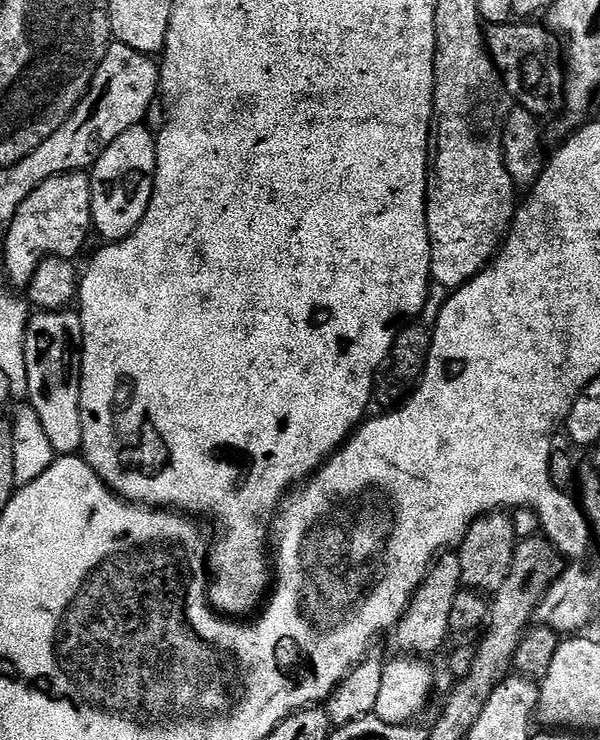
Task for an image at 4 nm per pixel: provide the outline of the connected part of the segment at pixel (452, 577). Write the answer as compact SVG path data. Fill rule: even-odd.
M445 551L433 560L423 582L416 588L408 608L395 626L396 644L404 651L401 653L412 658L428 658L431 652L438 651L447 642L450 637L450 609L461 589L460 557L455 551Z

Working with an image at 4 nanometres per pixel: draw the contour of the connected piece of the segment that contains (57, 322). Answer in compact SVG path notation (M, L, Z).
M72 310L59 312L37 311L29 315L28 328L24 332L24 353L26 354L26 378L31 411L36 412L38 422L42 422L42 430L46 430L46 438L50 438L50 446L57 457L74 456L82 449L82 418L80 417L80 366L78 353L82 326L79 315Z

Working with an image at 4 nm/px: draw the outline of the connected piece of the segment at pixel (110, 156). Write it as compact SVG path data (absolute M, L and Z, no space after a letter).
M136 124L126 134L118 134L114 142L98 158L98 162L90 169L92 181L92 227L95 235L101 236L101 241L115 242L125 240L129 234L142 222L146 210L150 206L152 187L156 177L156 138L153 129L144 124Z

